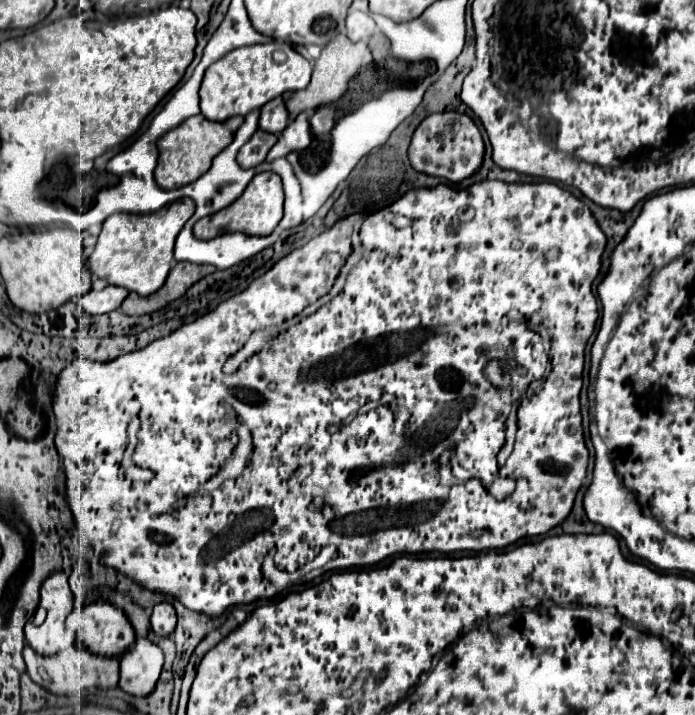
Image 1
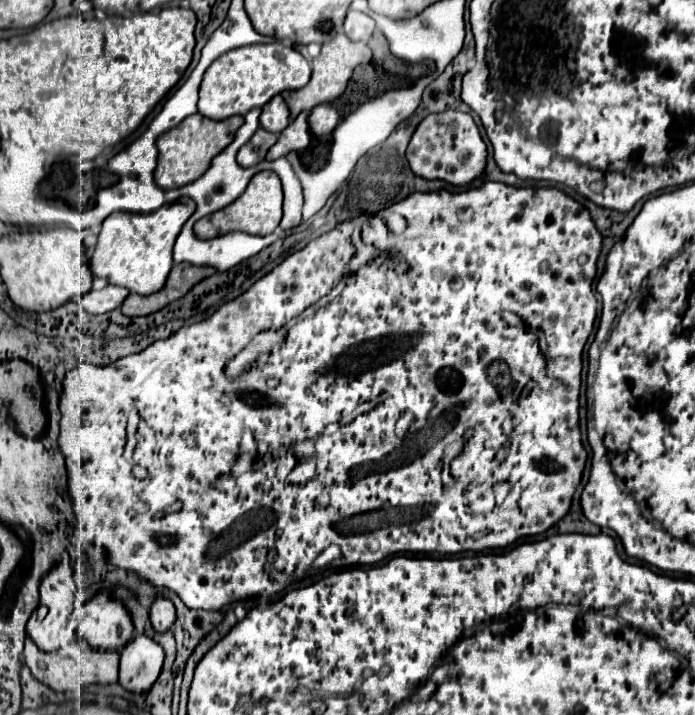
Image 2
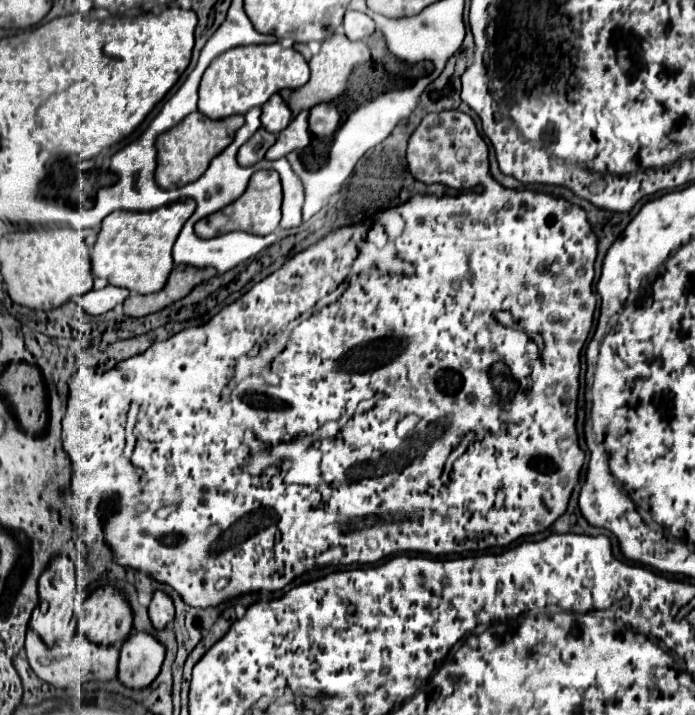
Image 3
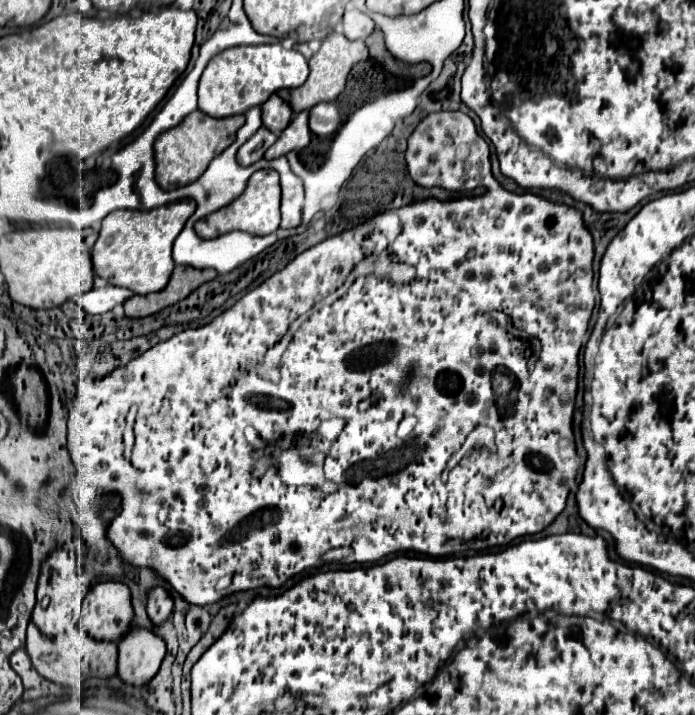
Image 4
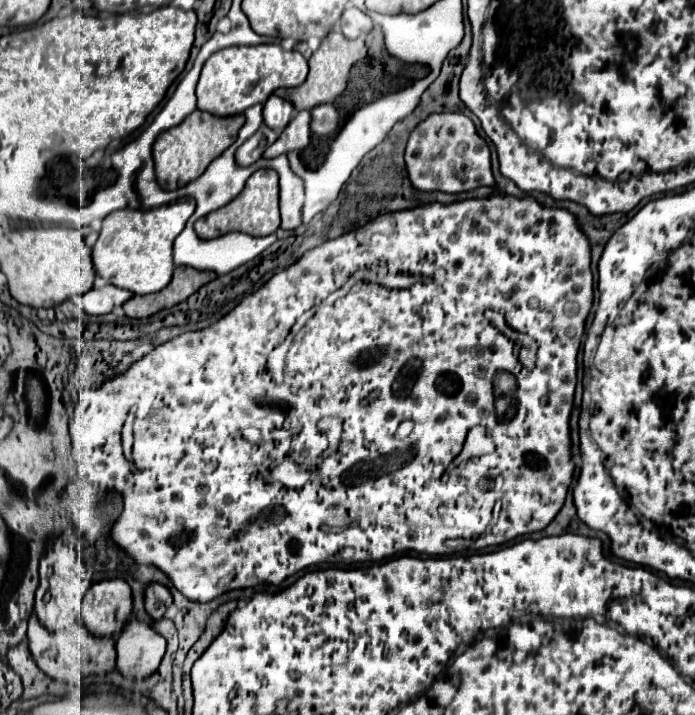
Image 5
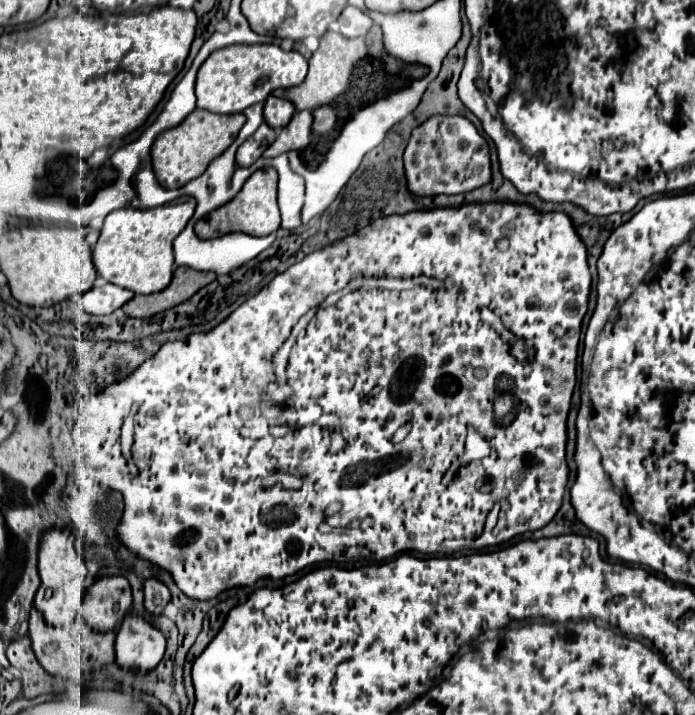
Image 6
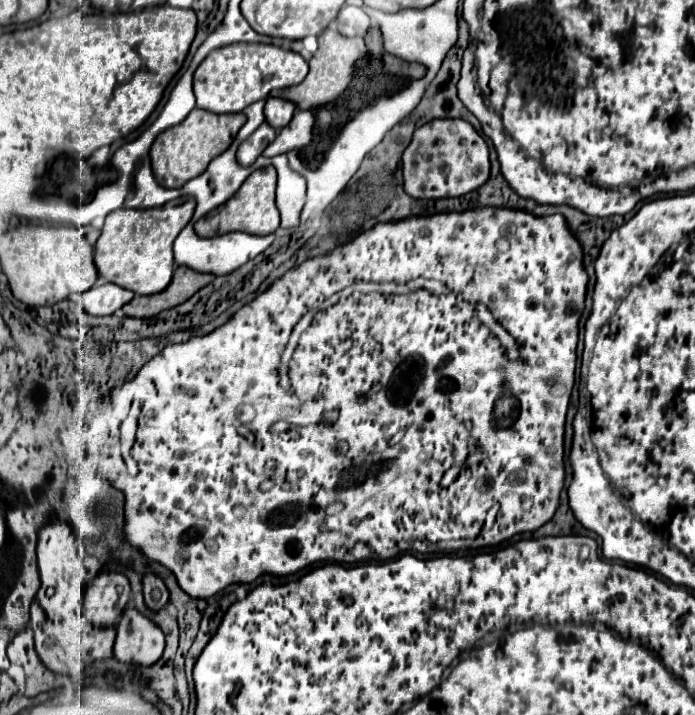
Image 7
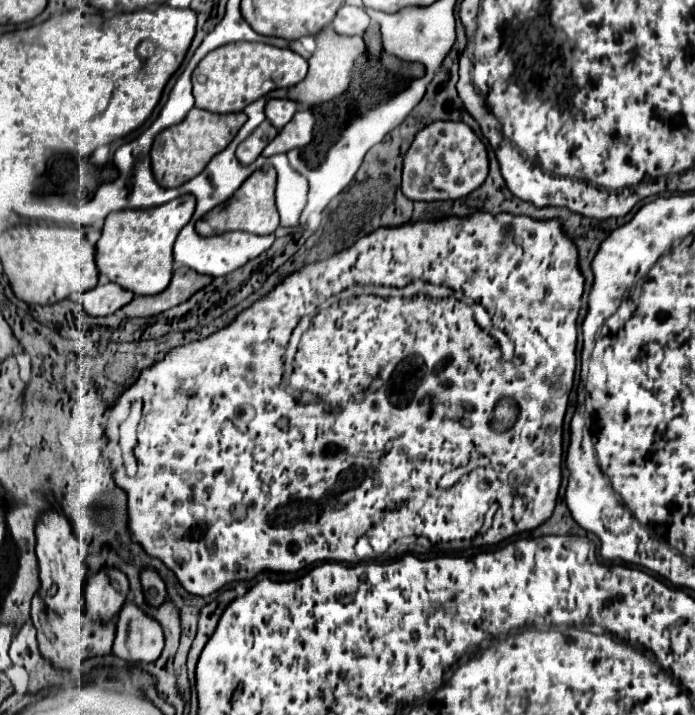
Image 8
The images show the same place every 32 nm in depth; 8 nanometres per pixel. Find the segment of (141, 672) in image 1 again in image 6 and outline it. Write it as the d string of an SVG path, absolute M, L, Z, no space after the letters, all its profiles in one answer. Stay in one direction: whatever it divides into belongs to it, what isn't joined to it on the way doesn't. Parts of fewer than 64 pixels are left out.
M130 612L116 634L116 662L126 670L148 672L160 664L166 638L160 630Z

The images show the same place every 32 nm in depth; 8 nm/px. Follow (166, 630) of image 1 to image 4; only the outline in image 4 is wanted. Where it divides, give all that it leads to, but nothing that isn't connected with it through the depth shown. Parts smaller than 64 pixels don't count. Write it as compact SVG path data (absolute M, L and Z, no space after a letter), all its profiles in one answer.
M164 588L150 590L146 610L148 610L148 616L154 622L154 626L160 626L160 624L164 624L164 620L170 620L172 608L174 608L174 602Z

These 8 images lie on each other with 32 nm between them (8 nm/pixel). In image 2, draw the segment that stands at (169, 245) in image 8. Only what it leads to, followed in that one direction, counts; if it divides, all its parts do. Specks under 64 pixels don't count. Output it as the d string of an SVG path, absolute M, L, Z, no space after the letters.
M192 200L174 202L150 214L126 214L126 212L110 214L102 224L96 250L90 258L92 274L142 296L158 292L164 286L168 272L174 264L172 253L174 240L180 234L182 224L192 214L194 214Z

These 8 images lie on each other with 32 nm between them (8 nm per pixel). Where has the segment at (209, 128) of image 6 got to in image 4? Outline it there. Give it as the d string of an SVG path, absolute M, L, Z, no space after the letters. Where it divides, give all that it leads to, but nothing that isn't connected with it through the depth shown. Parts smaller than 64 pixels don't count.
M196 110L188 114L178 126L162 132L156 138L156 182L162 188L186 186L200 178L208 168L210 160L224 152L236 136L236 130L244 124L244 116L228 116L228 118L210 118L204 112Z

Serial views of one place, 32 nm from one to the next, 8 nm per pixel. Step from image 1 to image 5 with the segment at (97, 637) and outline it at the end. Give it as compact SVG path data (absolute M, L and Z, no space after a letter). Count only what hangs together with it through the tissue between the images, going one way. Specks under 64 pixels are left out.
M102 580L86 592L82 602L82 624L94 636L118 636L132 616L130 586L120 580Z

